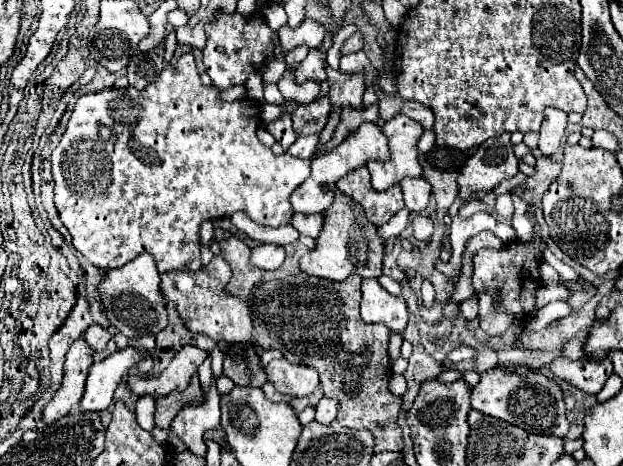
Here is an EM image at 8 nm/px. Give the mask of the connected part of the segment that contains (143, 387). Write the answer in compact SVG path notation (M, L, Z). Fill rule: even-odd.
M186 345L178 351L178 355L172 359L172 363L160 373L158 377L128 377L128 385L136 395L150 393L154 397L168 395L172 391L184 391L194 375L194 371L202 365L206 357L206 351Z

